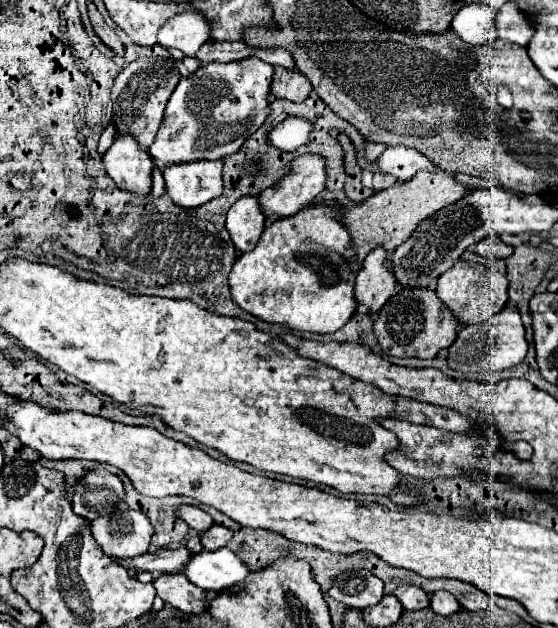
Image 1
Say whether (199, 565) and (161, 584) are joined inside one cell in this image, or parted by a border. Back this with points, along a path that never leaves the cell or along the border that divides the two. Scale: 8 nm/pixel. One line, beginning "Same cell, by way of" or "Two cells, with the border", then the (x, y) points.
Two cells, with the border (181, 572), (189, 581), (191, 581), (193, 585), (196, 585), (197, 587), (200, 587), (201, 589), (204, 589), (207, 592)

